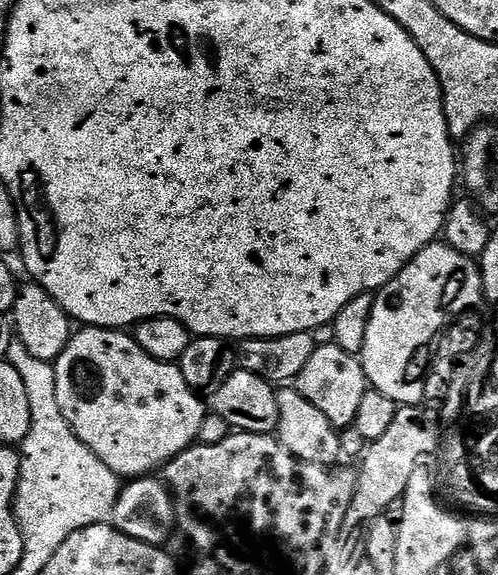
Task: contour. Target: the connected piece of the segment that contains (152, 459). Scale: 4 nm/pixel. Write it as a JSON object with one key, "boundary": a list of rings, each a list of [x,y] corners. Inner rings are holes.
{"boundary":[[[84,326],[69,340],[66,350],[54,361],[58,406],[66,422],[114,474],[121,478],[144,478],[163,469],[182,450],[197,443],[206,415],[206,404],[182,378],[179,363],[150,358],[127,331]]]}

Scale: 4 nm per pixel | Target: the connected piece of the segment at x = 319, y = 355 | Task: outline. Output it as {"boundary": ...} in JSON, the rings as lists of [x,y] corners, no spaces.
{"boundary":[[[337,344],[317,347],[314,354],[310,354],[306,366],[302,366],[302,374],[296,376],[294,387],[302,398],[306,398],[306,402],[318,406],[318,410],[330,418],[333,428],[337,430],[355,425],[358,405],[370,390],[359,355],[342,350]]]}

